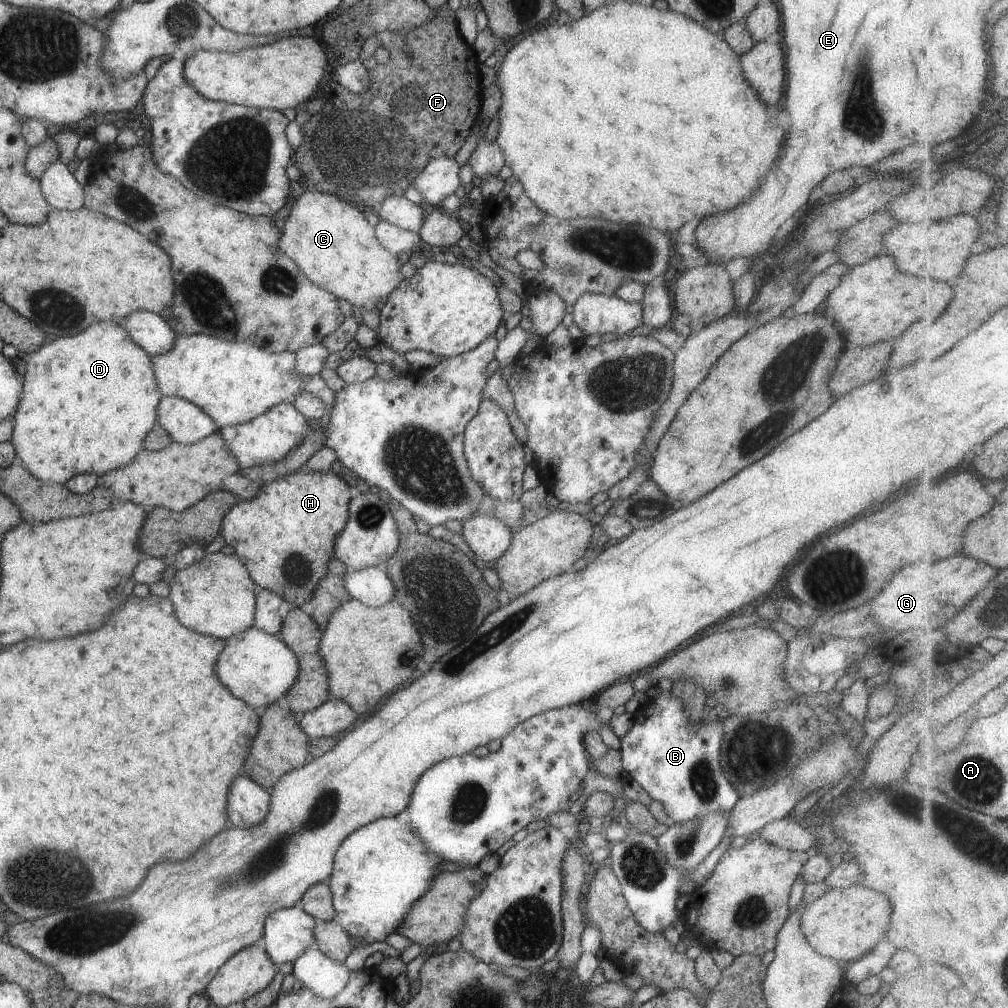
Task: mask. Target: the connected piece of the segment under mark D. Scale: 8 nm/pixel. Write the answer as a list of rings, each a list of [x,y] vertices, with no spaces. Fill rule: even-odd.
[[[95,322],[90,324],[77,336],[57,337],[49,344],[41,345],[34,353],[24,355],[23,391],[20,402],[13,414],[13,426],[10,443],[16,451],[16,460],[24,465],[32,475],[39,480],[63,484],[68,478],[79,473],[102,475],[129,464],[133,457],[142,449],[145,435],[156,424],[156,408],[161,398],[152,371],[152,360],[138,344],[128,335],[128,332],[119,324],[110,322]]]

